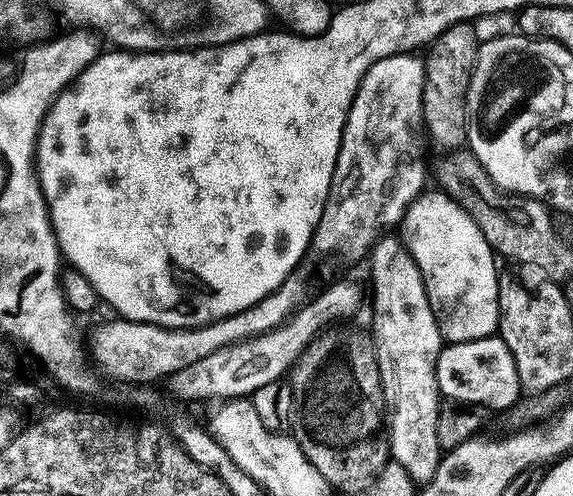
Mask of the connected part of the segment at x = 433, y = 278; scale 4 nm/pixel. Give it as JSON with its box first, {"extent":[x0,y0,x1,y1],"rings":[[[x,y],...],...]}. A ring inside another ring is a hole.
{"extent":[402,192,502,343],"rings":[[[439,192],[430,193],[417,197],[404,214],[402,240],[420,268],[441,338],[448,343],[466,343],[491,337],[500,327],[502,277],[496,274],[497,254],[478,223],[457,201]]]}

